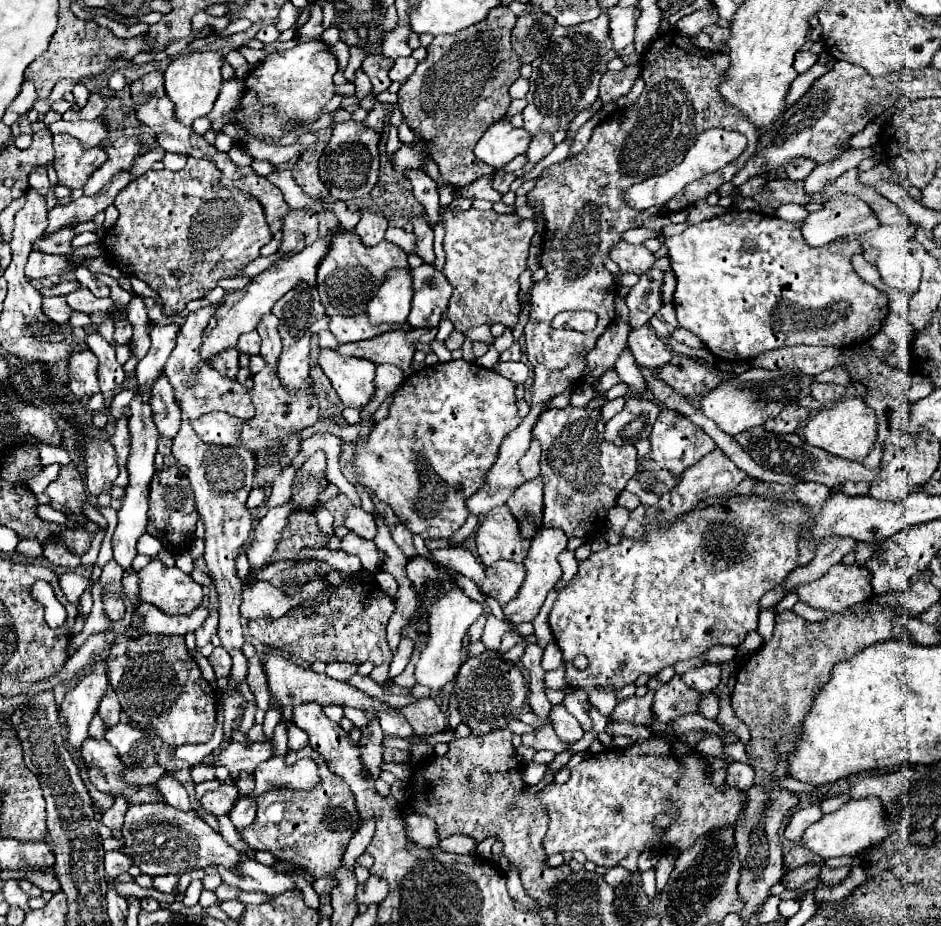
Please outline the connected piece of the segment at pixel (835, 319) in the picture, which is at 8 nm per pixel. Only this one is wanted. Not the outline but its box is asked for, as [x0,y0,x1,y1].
[667,210,889,362]

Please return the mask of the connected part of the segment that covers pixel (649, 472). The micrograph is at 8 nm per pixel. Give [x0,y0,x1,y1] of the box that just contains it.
[637,410,717,494]

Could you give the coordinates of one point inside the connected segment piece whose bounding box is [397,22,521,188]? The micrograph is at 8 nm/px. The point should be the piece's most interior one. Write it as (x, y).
(462, 87)

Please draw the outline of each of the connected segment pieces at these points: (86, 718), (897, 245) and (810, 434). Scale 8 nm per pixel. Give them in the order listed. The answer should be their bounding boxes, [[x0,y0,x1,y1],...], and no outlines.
[[59,660,107,748],[859,222,921,294],[803,398,877,462]]

